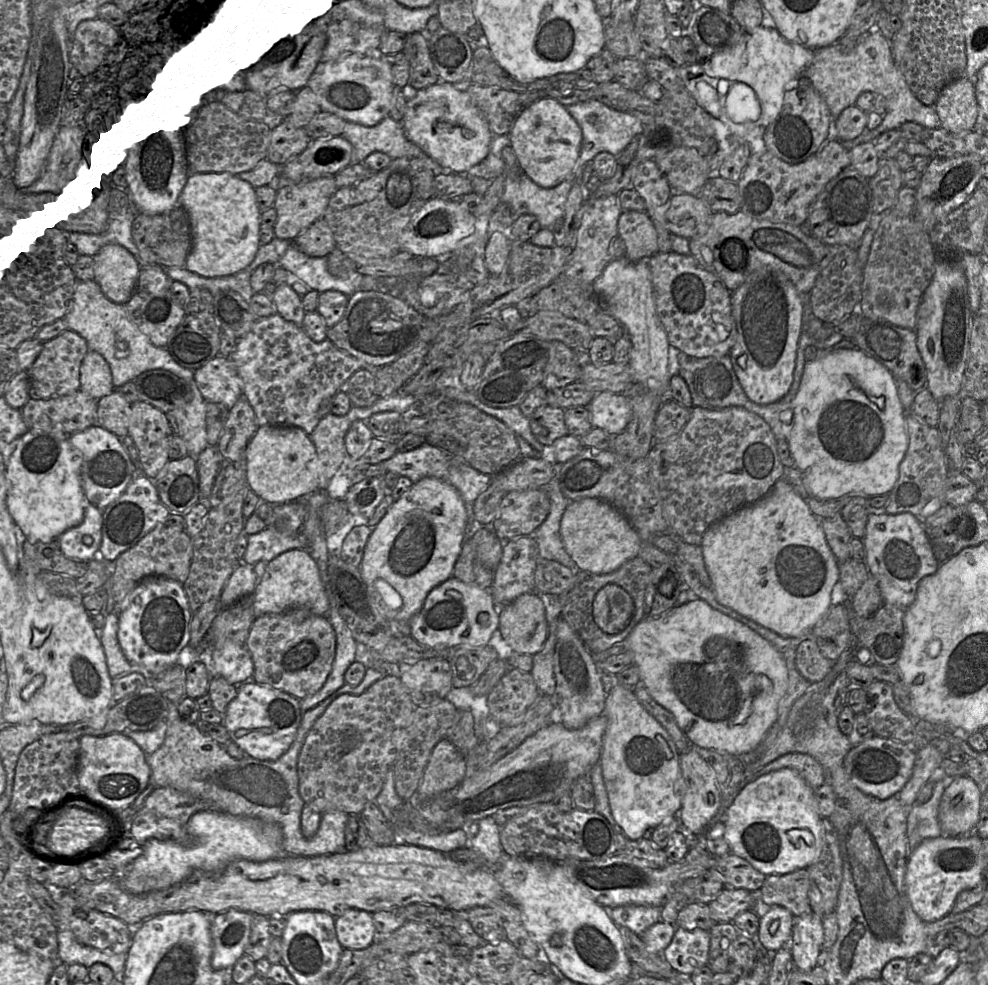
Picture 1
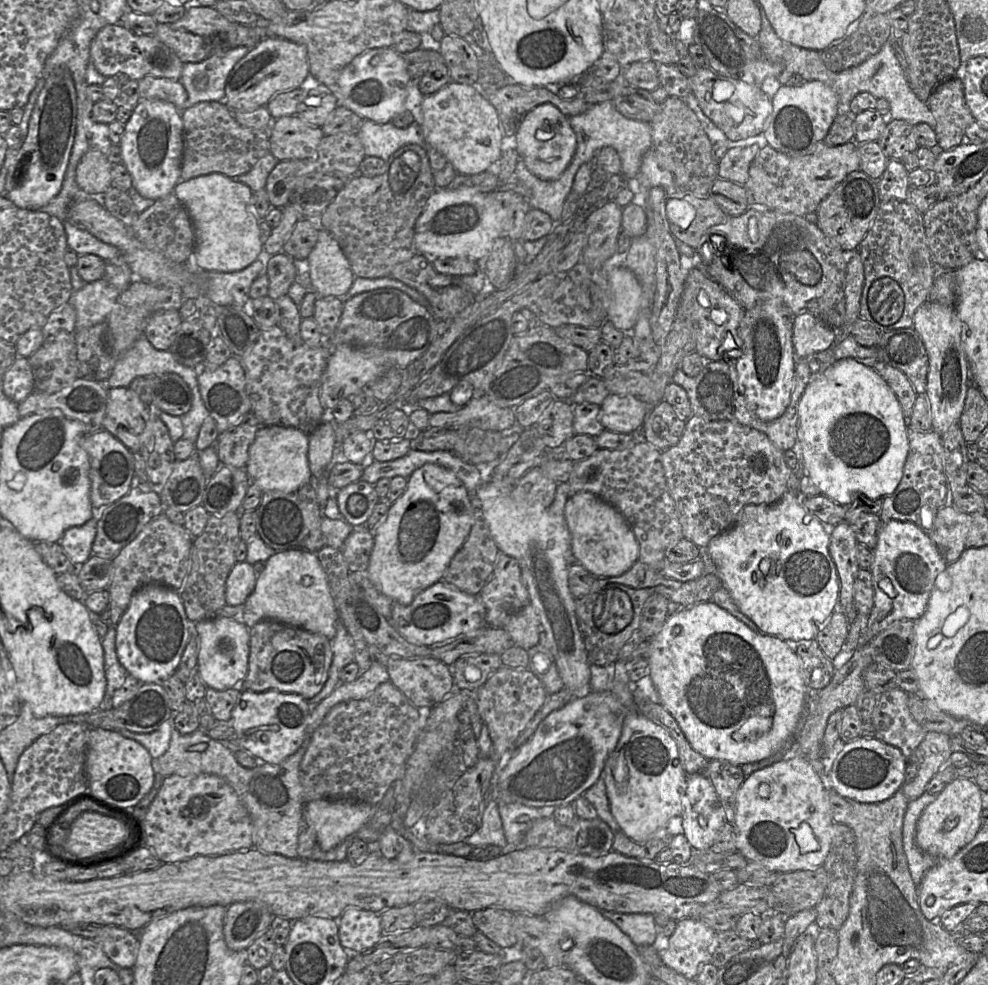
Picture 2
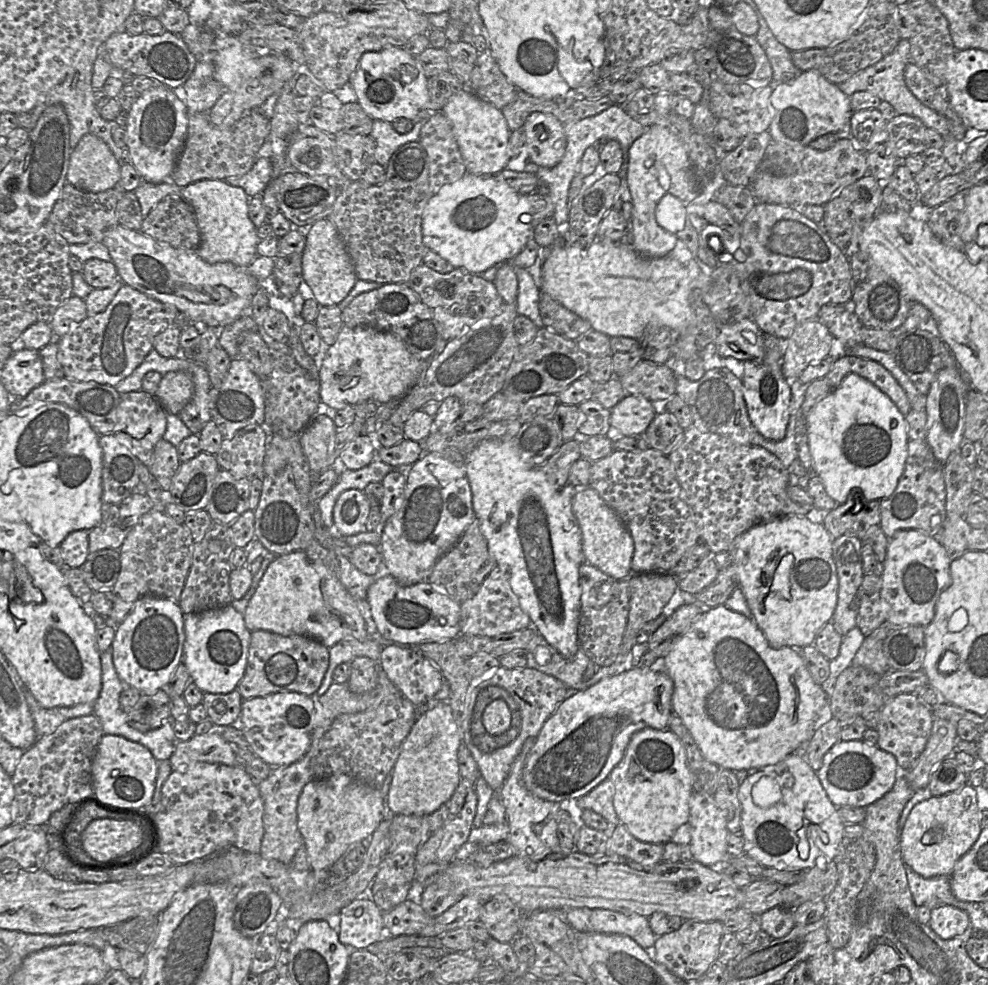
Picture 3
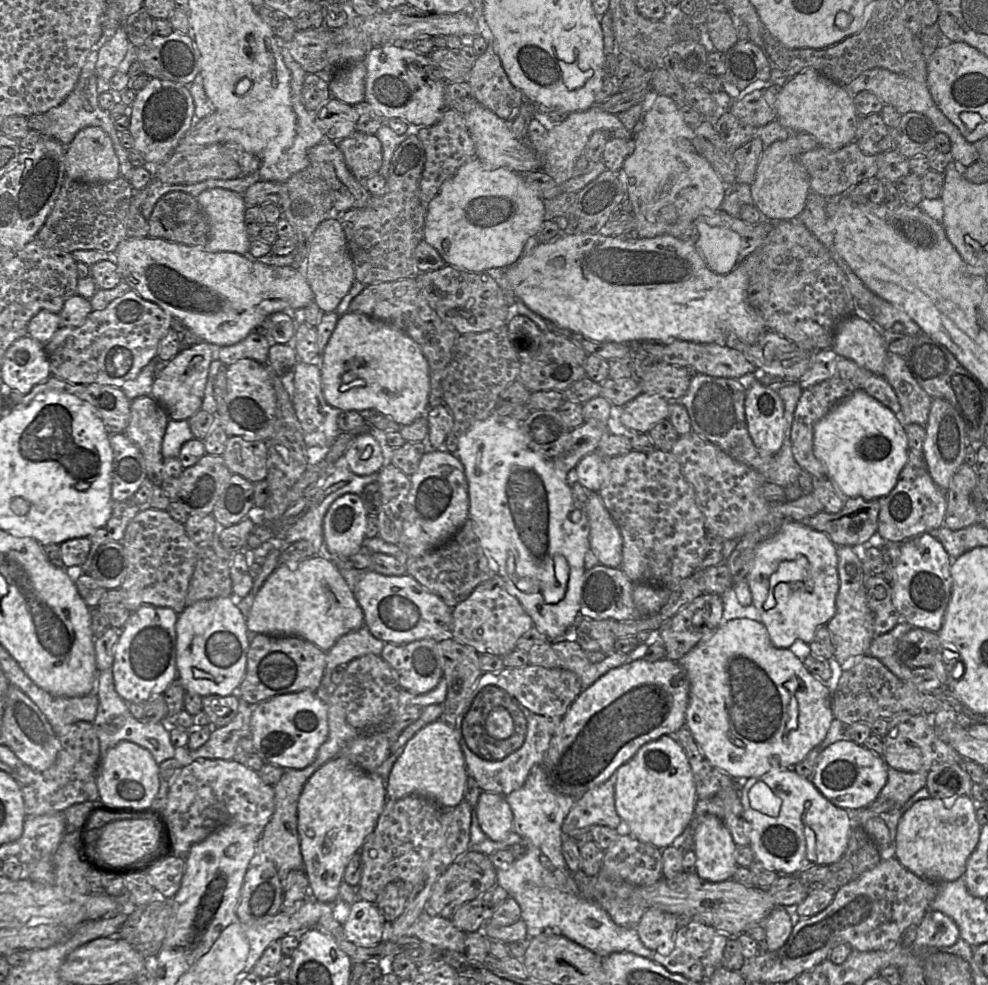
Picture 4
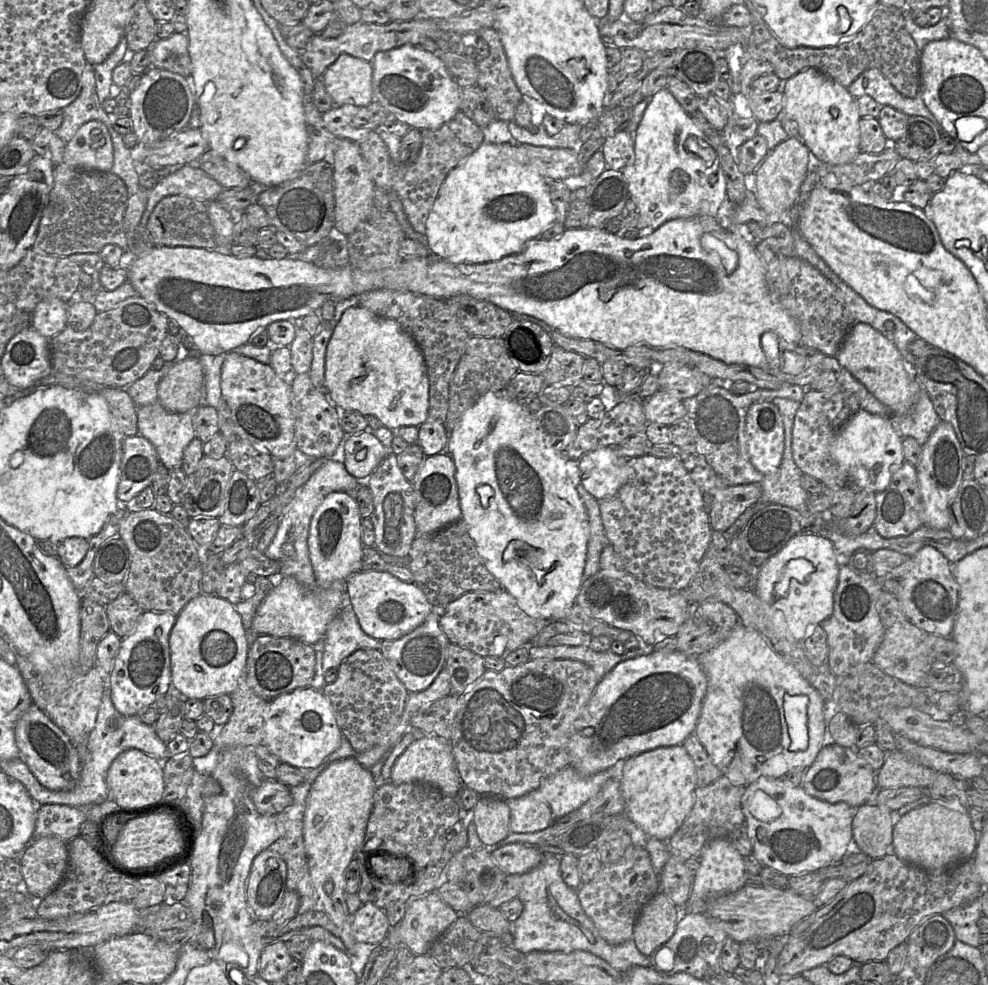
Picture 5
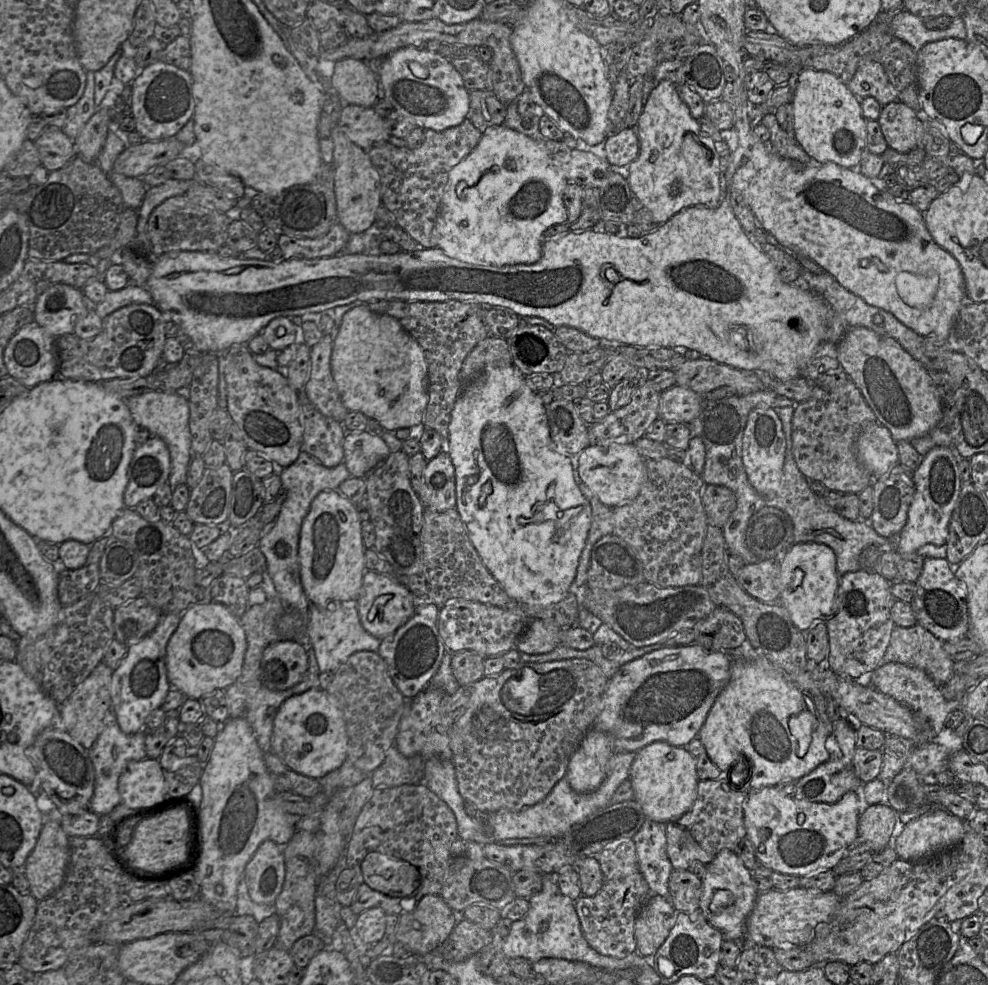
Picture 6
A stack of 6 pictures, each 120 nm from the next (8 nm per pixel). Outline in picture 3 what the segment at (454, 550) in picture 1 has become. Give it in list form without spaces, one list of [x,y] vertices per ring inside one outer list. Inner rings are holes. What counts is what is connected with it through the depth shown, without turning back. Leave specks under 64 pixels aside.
[[[424,453],[407,469],[406,481],[404,498],[399,509],[379,530],[381,541],[378,548],[382,555],[384,571],[375,575],[376,579],[391,575],[399,584],[410,586],[427,582],[437,561],[455,546],[476,516],[470,484],[462,465],[454,464],[436,453]]]

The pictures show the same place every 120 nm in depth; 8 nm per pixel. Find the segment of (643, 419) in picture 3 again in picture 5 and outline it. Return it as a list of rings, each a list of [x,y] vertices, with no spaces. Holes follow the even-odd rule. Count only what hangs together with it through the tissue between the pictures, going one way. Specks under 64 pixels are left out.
[[[658,390],[643,401],[645,416],[649,423],[669,426],[686,417],[687,409],[684,401],[668,391]]]

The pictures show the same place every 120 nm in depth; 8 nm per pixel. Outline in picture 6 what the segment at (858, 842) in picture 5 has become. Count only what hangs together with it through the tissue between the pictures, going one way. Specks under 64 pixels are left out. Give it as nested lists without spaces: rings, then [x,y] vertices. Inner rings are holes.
[[[887,803],[868,805],[859,816],[857,843],[868,845],[874,853],[885,849],[890,845],[895,813]]]

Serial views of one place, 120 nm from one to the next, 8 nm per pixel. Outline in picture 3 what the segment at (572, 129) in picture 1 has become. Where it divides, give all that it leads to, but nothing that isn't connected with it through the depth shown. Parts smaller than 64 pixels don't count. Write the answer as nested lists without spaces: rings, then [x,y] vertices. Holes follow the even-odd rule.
[[[531,113],[524,122],[524,155],[544,168],[556,166],[565,154],[567,138],[563,124],[553,115]]]

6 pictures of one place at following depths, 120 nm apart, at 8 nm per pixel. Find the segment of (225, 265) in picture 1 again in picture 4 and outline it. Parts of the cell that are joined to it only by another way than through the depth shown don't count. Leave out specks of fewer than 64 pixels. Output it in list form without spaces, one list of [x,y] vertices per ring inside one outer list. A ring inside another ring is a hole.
[[[213,188],[201,192],[195,199],[209,224],[209,239],[204,246],[205,250],[208,252],[234,252],[247,255],[251,239],[244,223],[246,203],[243,194],[222,188]]]

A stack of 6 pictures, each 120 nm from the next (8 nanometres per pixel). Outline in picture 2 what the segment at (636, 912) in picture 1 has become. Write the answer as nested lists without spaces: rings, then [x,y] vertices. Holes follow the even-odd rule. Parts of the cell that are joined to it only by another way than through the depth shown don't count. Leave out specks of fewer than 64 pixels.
[[[601,911],[603,916],[624,932],[637,946],[653,945],[657,938],[658,927],[655,917],[650,913],[615,913]]]

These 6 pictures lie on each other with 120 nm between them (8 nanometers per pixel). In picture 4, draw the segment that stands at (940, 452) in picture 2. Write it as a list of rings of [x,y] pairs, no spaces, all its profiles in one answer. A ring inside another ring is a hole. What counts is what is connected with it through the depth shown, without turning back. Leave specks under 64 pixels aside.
[[[908,450],[907,463],[899,473],[896,485],[887,496],[879,498],[878,501],[880,511],[878,514],[877,535],[887,542],[902,543],[943,526],[947,507],[946,491],[939,488],[931,478],[923,457],[923,451]]]

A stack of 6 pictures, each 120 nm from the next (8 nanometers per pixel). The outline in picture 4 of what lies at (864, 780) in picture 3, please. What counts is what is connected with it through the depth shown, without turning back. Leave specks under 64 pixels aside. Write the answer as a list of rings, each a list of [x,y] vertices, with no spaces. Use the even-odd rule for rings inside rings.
[[[840,739],[821,751],[810,780],[818,791],[835,806],[846,810],[861,809],[878,798],[887,782],[888,768],[883,757],[864,745]]]

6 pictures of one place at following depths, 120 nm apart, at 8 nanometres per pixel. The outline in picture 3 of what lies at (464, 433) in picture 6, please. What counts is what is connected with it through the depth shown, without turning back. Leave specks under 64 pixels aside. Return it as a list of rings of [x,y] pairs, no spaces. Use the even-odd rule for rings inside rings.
[[[488,439],[480,442],[467,456],[463,467],[470,484],[472,492],[473,510],[476,518],[480,522],[481,532],[487,540],[490,555],[497,565],[509,574],[509,582],[513,592],[517,595],[522,610],[530,617],[531,627],[540,633],[547,642],[552,645],[564,658],[571,659],[579,650],[578,625],[581,614],[581,585],[579,578],[579,568],[585,562],[582,549],[582,532],[577,518],[572,509],[572,500],[561,494],[561,489],[556,488],[546,478],[541,470],[541,466],[526,464],[514,445],[514,441],[501,441]]]

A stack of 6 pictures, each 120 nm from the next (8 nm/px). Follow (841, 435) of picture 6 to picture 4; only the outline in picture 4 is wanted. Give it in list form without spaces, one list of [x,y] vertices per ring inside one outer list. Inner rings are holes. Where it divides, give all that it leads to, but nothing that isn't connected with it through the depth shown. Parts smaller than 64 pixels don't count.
[[[838,357],[833,375],[814,386],[803,389],[797,403],[792,423],[792,452],[795,460],[803,470],[814,478],[827,478],[827,469],[814,453],[814,428],[837,403],[853,394],[856,390],[863,390],[900,416],[901,406],[897,395],[883,375],[877,375],[858,366],[854,361]]]

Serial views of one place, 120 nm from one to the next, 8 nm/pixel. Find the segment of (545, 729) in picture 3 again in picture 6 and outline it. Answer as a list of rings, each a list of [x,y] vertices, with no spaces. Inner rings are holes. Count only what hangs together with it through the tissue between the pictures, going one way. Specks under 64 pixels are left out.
[[[692,643],[679,647],[663,647],[624,664],[609,679],[593,728],[609,734],[614,753],[634,752],[654,742],[666,742],[675,747],[686,747],[698,738],[716,698],[728,684],[734,654],[709,651]]]

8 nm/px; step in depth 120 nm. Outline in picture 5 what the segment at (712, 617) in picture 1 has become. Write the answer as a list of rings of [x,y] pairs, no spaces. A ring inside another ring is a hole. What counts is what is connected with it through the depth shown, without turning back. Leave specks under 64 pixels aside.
[[[739,624],[723,642],[701,653],[697,658],[707,676],[708,687],[694,734],[723,776],[726,776],[733,784],[747,786],[762,776],[780,779],[791,770],[808,768],[813,764],[819,751],[824,747],[823,740],[827,727],[826,701],[787,659],[768,645],[759,632]]]

